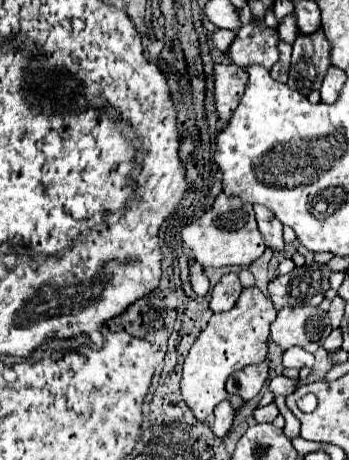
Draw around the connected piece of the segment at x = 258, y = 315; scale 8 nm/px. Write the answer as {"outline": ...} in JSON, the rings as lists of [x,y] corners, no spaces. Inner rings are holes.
{"outline":[[[244,288],[240,300],[236,302],[232,310],[212,314],[206,330],[202,330],[202,334],[196,338],[182,366],[180,392],[198,422],[202,424],[208,422],[214,408],[222,400],[230,398],[230,394],[224,390],[224,382],[232,372],[244,368],[246,364],[254,364],[262,360],[262,350],[268,350],[268,334],[270,334],[270,324],[274,318],[276,318],[276,312],[274,312],[272,300],[266,298],[258,288]],[[230,326],[234,330],[232,340],[228,332]]]}

